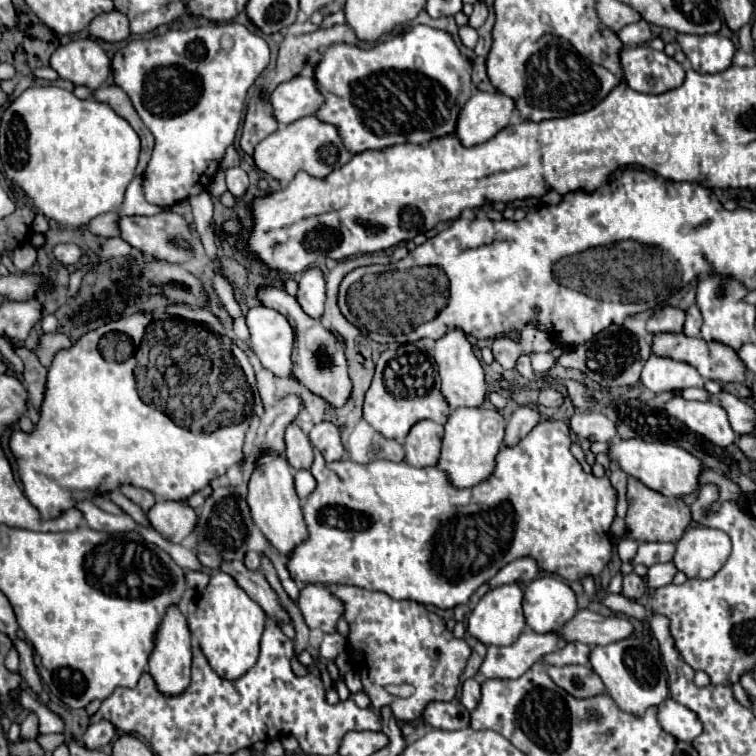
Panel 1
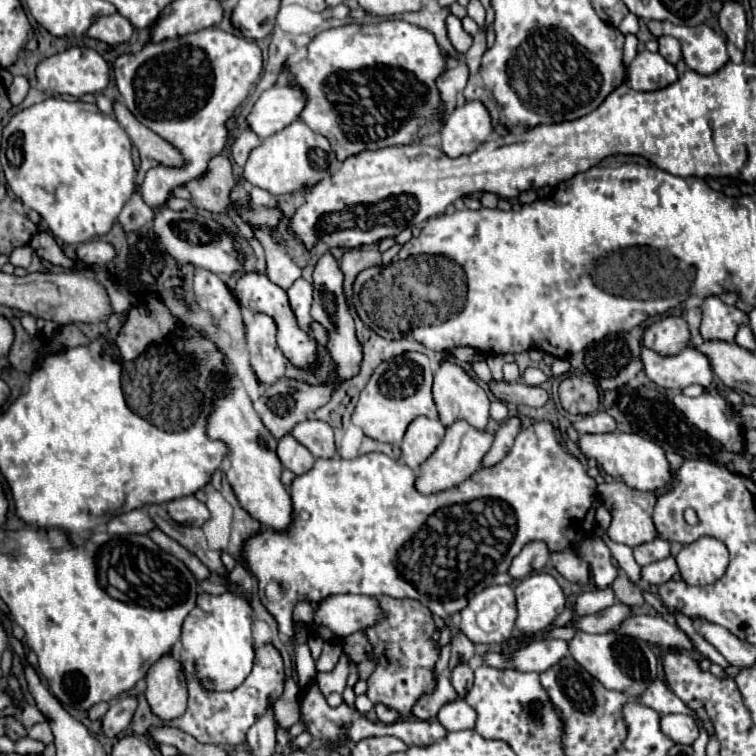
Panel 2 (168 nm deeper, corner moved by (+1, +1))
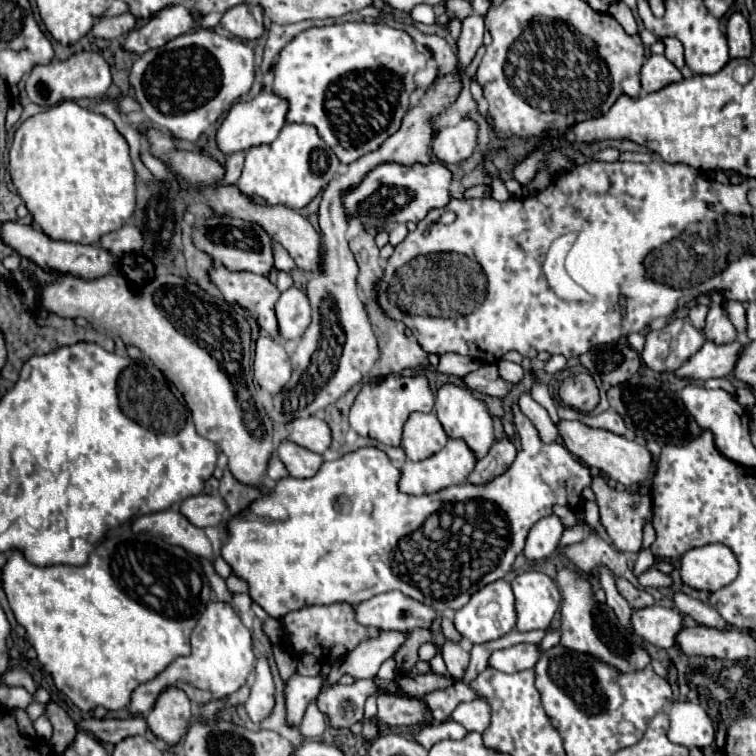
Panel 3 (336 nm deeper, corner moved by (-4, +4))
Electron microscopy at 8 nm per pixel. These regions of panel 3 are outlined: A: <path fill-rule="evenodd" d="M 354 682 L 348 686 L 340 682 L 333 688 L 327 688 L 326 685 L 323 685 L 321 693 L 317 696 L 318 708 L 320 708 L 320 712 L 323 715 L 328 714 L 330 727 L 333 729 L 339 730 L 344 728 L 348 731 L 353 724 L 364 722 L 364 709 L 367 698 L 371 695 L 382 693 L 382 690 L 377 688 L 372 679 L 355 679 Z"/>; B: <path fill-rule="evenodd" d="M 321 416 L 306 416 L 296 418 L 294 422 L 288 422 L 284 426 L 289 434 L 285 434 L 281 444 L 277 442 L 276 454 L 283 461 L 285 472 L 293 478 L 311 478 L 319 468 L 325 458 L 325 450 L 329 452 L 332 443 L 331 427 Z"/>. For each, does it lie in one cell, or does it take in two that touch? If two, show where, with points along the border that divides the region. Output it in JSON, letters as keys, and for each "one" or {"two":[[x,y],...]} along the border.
{"A":"one","B":{"two":[[283,437],[304,447],[324,456]]}}

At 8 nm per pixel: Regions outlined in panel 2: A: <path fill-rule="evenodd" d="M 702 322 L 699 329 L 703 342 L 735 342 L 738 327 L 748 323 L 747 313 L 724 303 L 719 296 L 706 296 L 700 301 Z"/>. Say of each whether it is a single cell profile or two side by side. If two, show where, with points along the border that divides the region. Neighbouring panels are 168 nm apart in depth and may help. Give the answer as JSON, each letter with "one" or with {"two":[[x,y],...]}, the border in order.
{"A":"one"}

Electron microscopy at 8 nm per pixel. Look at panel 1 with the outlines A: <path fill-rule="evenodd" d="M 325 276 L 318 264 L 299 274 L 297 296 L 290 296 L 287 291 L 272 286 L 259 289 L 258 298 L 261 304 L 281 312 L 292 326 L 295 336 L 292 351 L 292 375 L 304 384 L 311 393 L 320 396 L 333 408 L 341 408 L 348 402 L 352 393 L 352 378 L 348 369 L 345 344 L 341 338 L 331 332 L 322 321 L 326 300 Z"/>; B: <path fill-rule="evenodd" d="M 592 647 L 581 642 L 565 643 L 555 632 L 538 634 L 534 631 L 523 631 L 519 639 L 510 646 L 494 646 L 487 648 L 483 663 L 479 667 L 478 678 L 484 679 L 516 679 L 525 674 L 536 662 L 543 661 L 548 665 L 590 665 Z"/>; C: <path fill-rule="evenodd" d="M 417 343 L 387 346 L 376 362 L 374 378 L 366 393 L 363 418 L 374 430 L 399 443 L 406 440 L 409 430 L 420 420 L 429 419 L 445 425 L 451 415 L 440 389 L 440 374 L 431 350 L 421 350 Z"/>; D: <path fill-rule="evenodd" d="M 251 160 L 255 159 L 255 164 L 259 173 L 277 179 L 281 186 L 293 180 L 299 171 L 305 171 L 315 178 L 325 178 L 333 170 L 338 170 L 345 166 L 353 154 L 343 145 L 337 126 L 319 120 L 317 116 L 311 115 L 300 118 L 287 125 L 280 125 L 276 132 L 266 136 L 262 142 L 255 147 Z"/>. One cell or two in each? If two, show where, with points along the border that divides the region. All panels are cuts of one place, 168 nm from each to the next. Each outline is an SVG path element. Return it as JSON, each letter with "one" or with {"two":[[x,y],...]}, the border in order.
{"A":{"two":[[296,296],[298,304],[308,315],[321,320]]},"B":{"two":[[566,643],[560,649],[547,653],[542,660]]},"C":"one","D":"one"}

